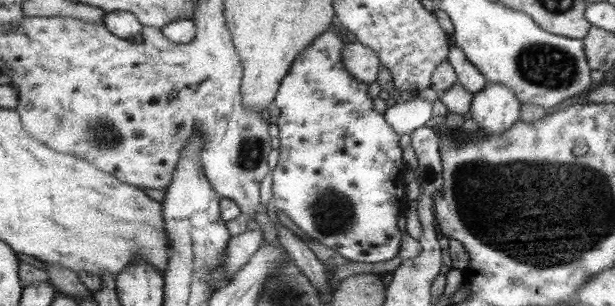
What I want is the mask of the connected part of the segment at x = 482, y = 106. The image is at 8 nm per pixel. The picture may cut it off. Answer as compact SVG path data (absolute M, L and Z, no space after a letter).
M486 83L479 92L473 95L467 117L472 118L485 134L498 135L520 119L521 105L516 94L508 86L499 83Z

